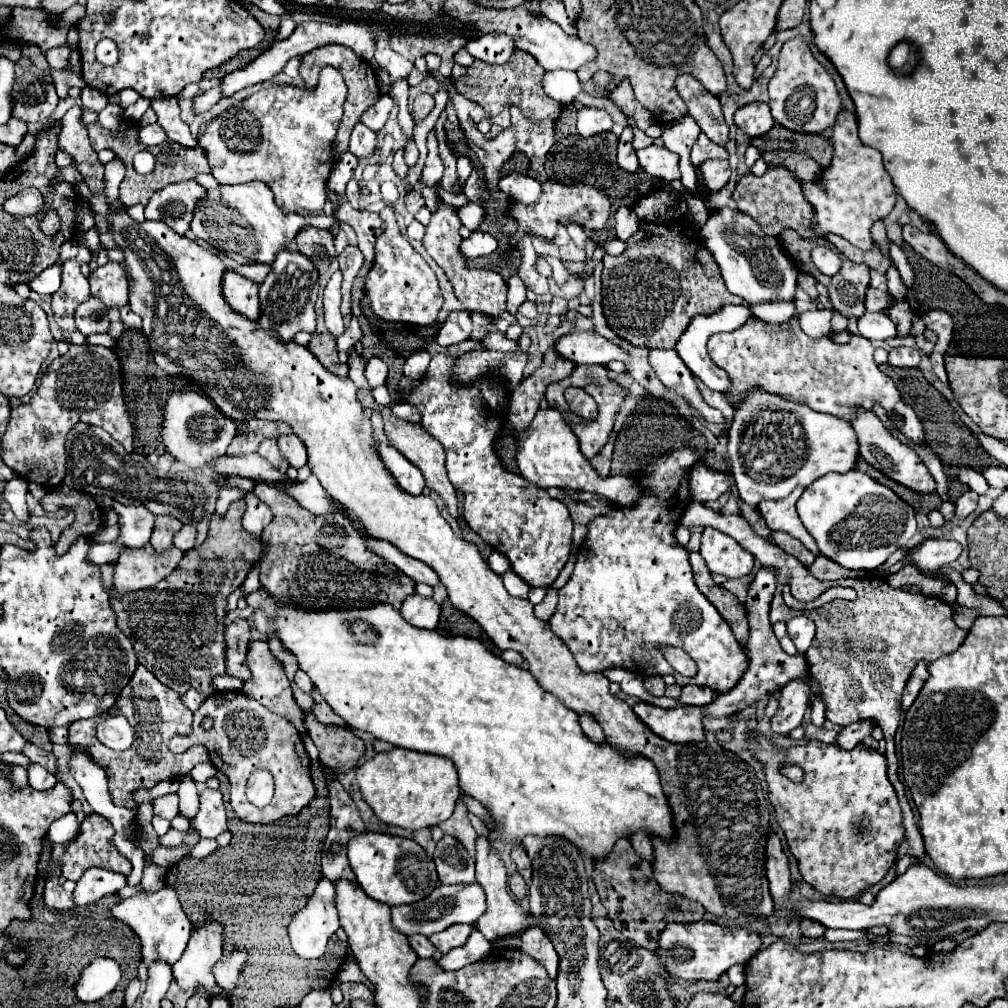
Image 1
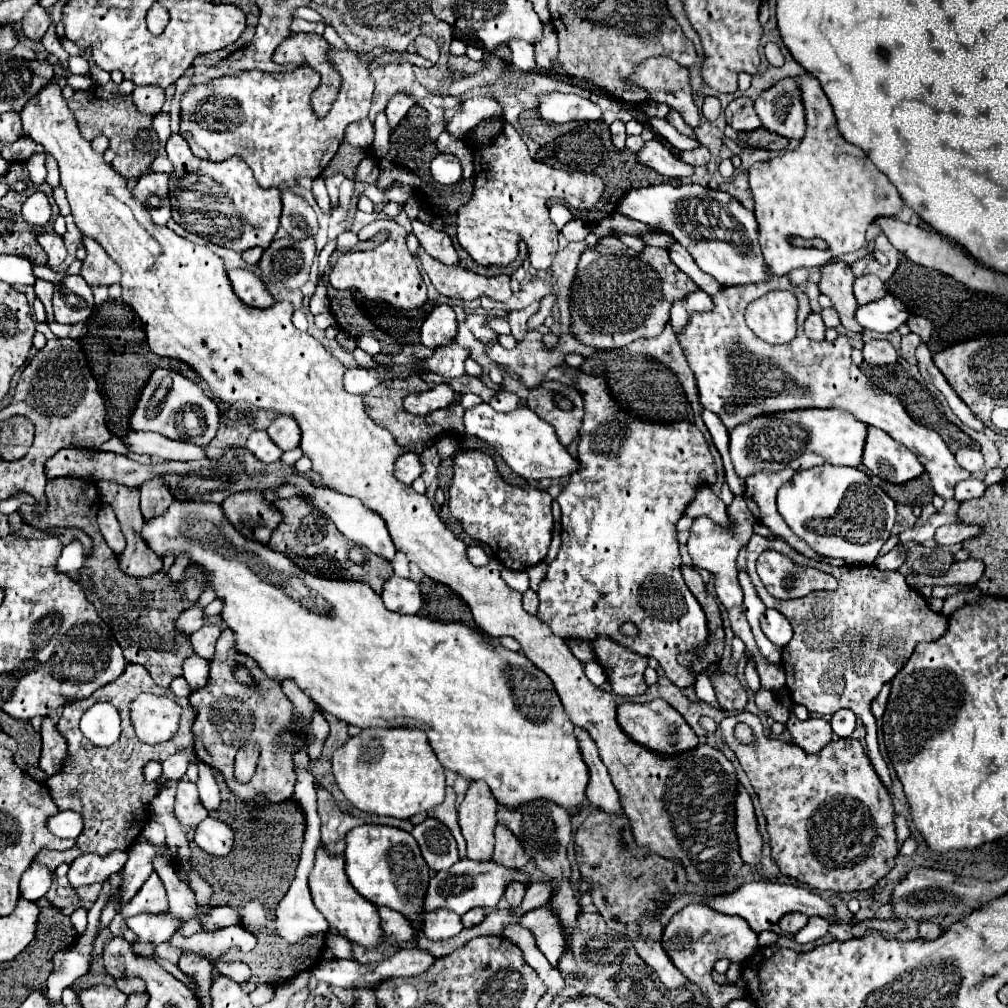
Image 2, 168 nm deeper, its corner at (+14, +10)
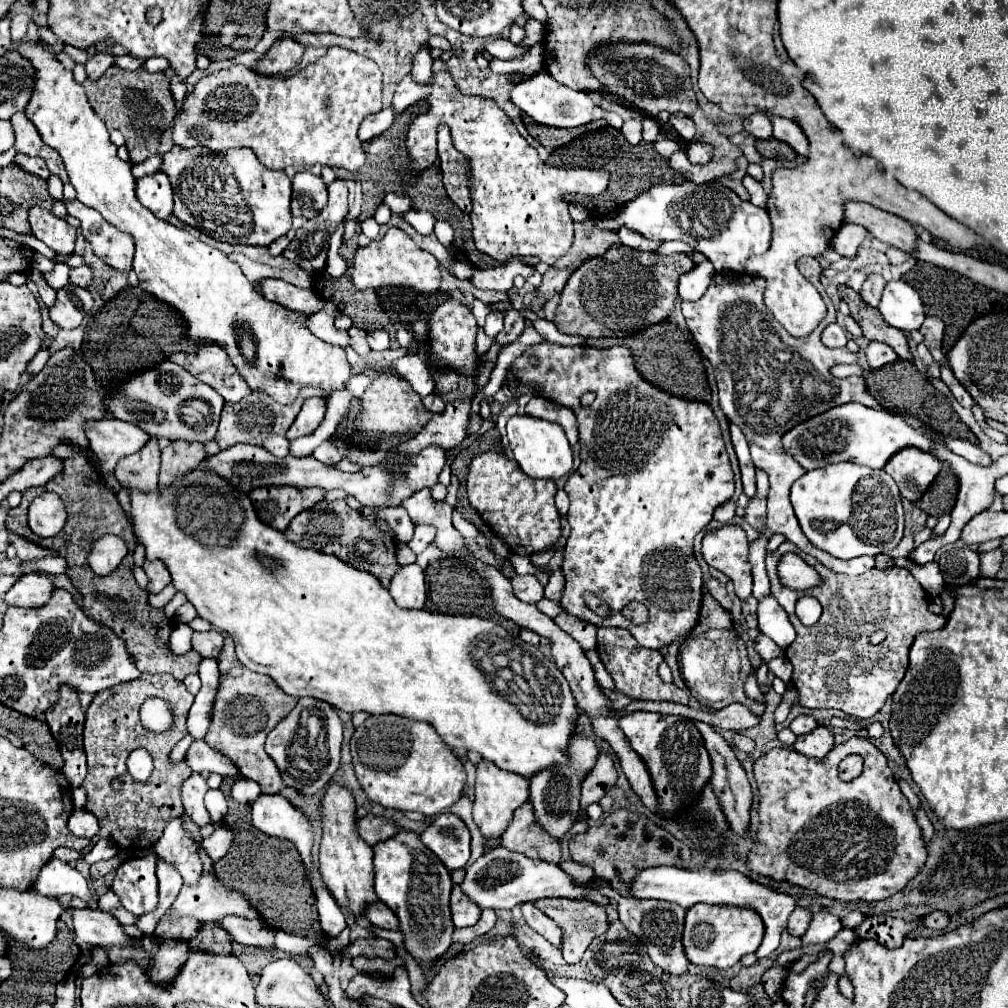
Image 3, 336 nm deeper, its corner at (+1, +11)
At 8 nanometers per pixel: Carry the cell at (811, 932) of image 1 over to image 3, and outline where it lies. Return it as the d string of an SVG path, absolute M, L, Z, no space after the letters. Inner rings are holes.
M797 907L797 909L791 913L789 921L787 921L787 931L789 931L791 935L795 935L795 937L803 937L803 933L805 933L807 927L809 927L809 923L811 923L811 913L809 913L807 909Z

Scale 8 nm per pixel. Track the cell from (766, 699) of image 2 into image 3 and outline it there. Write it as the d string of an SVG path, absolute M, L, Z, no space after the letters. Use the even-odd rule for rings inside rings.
M801 715L801 717L797 717L797 719L789 725L789 729L791 729L795 735L807 735L807 733L811 733L813 729L817 729L817 721L815 721L815 719L809 719L807 715Z

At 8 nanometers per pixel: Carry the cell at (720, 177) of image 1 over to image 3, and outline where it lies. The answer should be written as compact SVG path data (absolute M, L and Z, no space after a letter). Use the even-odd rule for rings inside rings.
M691 141L689 149L687 149L687 157L691 163L699 163L699 165L709 163L713 157L713 147L707 143L701 143L701 141Z

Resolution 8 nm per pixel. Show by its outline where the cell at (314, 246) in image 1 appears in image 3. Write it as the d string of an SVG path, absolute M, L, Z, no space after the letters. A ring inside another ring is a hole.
M297 171L293 177L293 215L313 219L327 203L327 185L319 175L311 171Z

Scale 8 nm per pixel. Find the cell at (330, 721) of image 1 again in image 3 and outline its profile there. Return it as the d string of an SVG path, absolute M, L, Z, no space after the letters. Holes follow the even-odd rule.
M367 815L359 819L357 825L359 825L359 835L365 839L367 845L375 845L379 841L391 839L395 831L399 831L399 825L395 825L391 819L375 817L375 815Z

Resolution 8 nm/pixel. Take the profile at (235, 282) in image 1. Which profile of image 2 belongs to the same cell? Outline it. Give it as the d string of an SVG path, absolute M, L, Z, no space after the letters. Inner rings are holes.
M228 270L228 280L232 284L234 294L252 308L268 308L276 300L264 286L264 282L252 270Z

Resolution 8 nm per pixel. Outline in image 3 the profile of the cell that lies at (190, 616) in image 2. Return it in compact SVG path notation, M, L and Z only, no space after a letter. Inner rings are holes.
M179 623L179 625L171 631L167 649L171 649L175 655L181 655L181 653L189 651L189 649L191 649L191 635L193 635L193 631L191 631L185 623Z

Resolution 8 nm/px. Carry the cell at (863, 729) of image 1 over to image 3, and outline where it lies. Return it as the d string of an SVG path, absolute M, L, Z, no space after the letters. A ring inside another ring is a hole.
M817 727L815 733L799 735L793 747L797 753L801 753L805 757L823 759L823 755L827 755L827 751L833 747L833 735L827 727Z

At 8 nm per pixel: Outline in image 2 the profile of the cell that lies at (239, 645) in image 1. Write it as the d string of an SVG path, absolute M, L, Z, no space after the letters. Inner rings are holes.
M204 624L198 632L190 634L194 652L206 660L214 658L214 646L216 646L220 632L222 632L222 628L218 624Z

